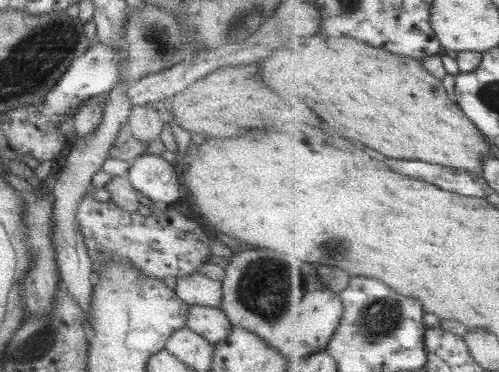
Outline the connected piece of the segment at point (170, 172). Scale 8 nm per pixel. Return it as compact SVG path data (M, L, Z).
M140 154L129 164L125 176L132 188L150 201L172 203L179 197L179 182L176 167L160 154Z

